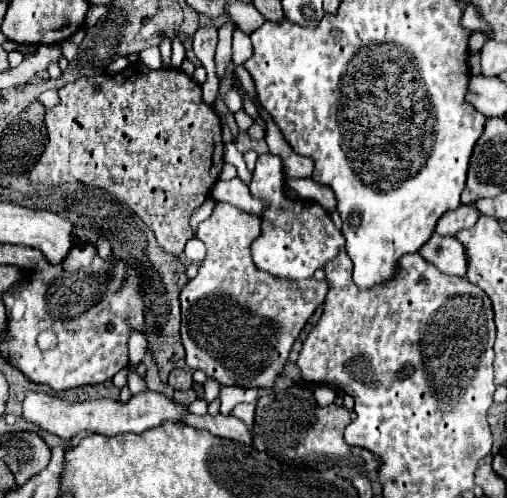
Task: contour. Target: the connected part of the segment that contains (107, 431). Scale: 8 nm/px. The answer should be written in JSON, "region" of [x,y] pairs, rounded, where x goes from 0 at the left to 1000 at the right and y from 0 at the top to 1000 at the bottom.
{"region":[[[282,785],[262,793],[250,809],[223,805],[223,801],[168,801],[168,805],[124,805],[97,789],[53,789],[45,805],[45,841],[69,849],[73,857],[112,873],[132,894],[156,865],[176,869],[203,869],[203,873],[231,873],[247,865],[282,869],[298,857],[318,853],[321,845],[353,849],[357,837],[369,829],[365,813],[349,813],[345,805],[329,801],[321,789],[310,785]]]}

